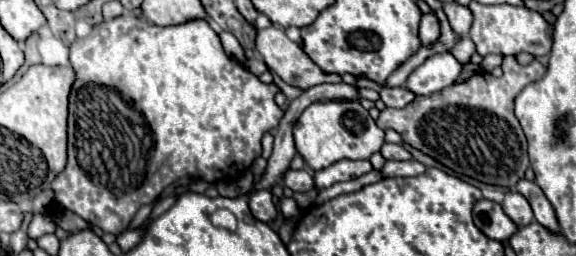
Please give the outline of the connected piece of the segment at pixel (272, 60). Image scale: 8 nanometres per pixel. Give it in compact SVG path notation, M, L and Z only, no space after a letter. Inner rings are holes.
M273 24L265 30L257 30L255 50L263 56L269 70L279 74L291 86L307 90L323 82L341 82L339 74L325 74L299 44L287 38L283 28Z

